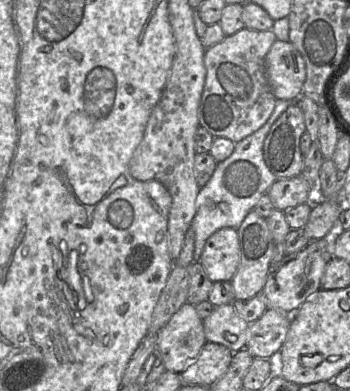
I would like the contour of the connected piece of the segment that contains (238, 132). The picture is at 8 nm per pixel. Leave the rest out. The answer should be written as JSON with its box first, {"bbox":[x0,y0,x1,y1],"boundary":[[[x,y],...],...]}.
{"bbox":[198,27,277,143],"boundary":[[[245,27],[205,49],[206,76],[198,120],[212,136],[225,137],[236,143],[257,131],[269,119],[277,99],[265,72],[265,57],[276,40],[272,30]]]}

